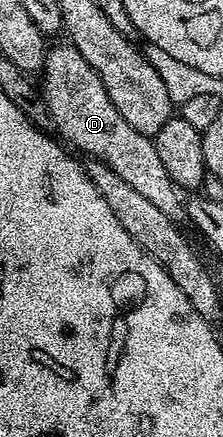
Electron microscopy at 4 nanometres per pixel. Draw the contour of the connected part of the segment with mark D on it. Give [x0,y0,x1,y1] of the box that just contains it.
[39,44,187,223]

